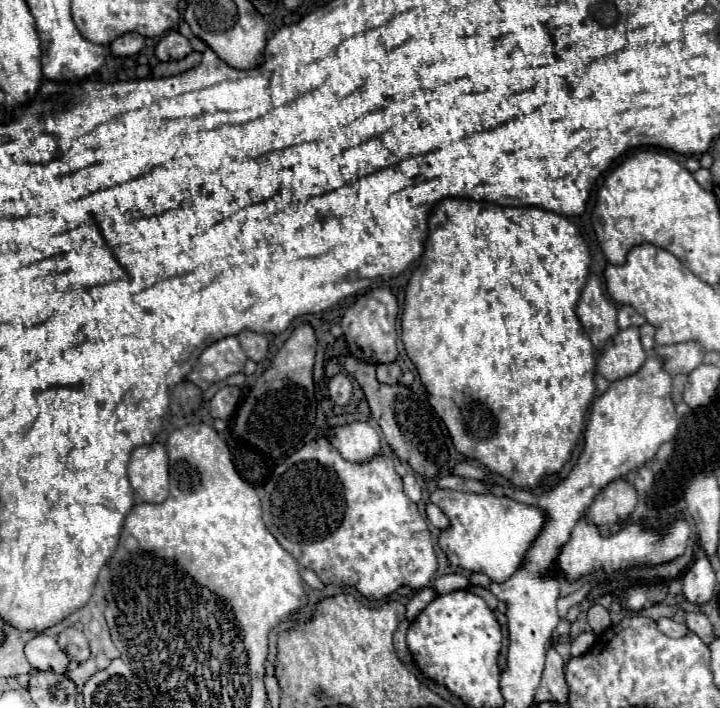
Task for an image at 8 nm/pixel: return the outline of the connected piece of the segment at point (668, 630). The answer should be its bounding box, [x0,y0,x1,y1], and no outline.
[657,618,689,638]

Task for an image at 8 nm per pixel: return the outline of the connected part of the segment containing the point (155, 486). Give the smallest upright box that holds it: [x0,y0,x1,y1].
[129,442,169,502]

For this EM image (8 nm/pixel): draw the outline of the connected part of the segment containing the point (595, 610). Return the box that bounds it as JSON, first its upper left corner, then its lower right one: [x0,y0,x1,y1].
[587,606,609,634]

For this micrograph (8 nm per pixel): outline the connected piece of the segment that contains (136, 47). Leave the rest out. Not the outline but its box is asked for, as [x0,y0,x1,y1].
[109,32,145,56]

